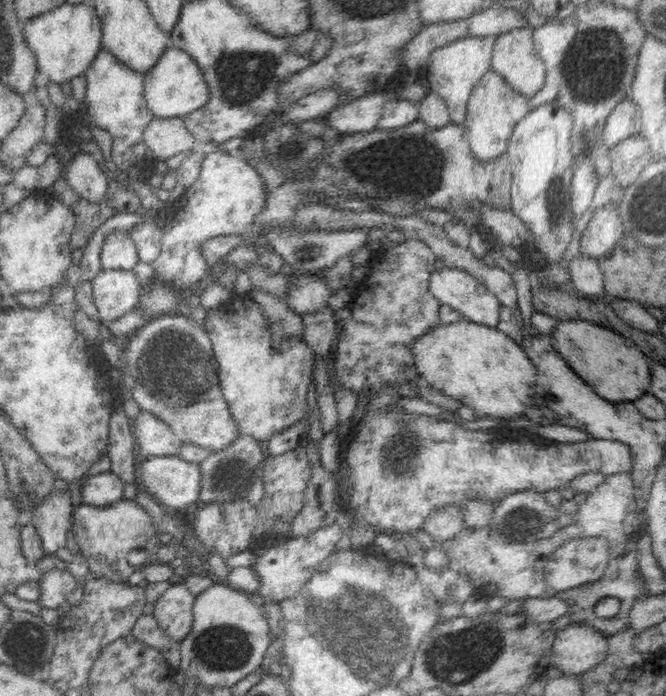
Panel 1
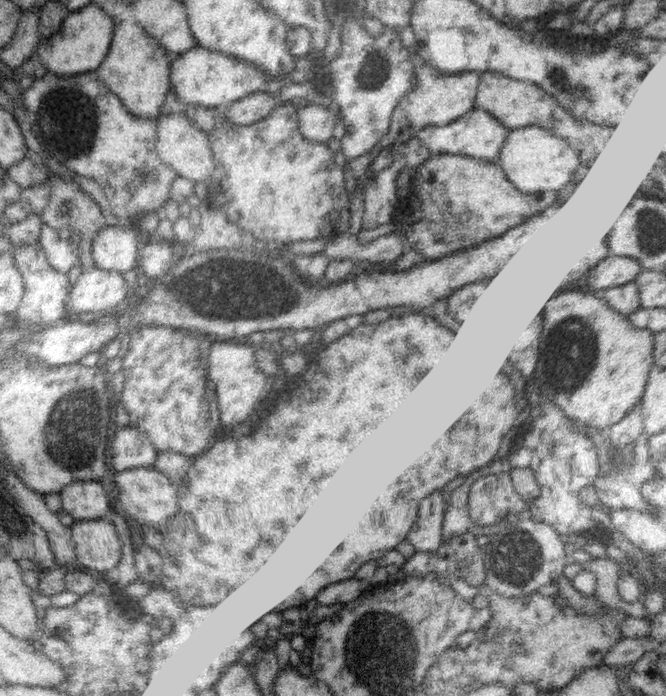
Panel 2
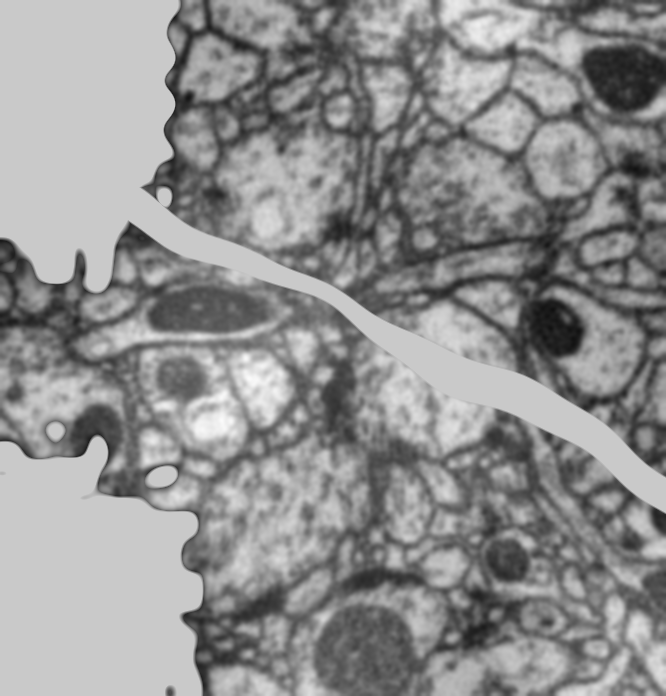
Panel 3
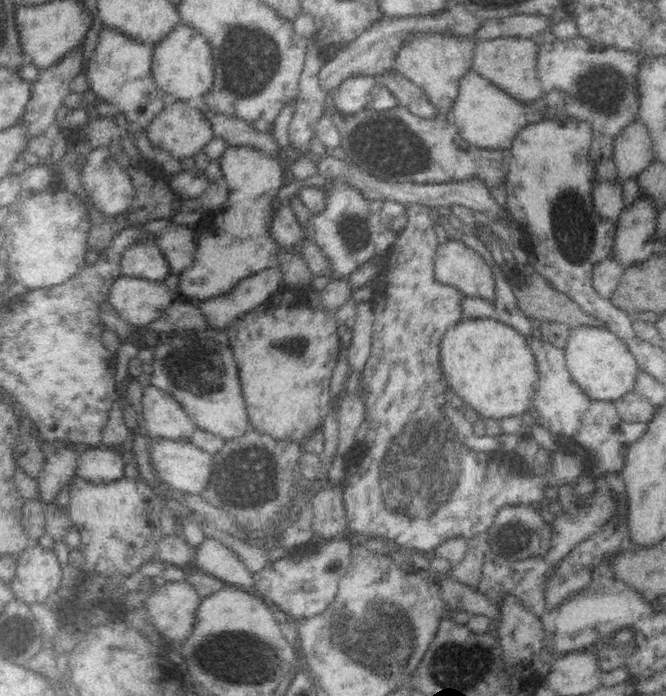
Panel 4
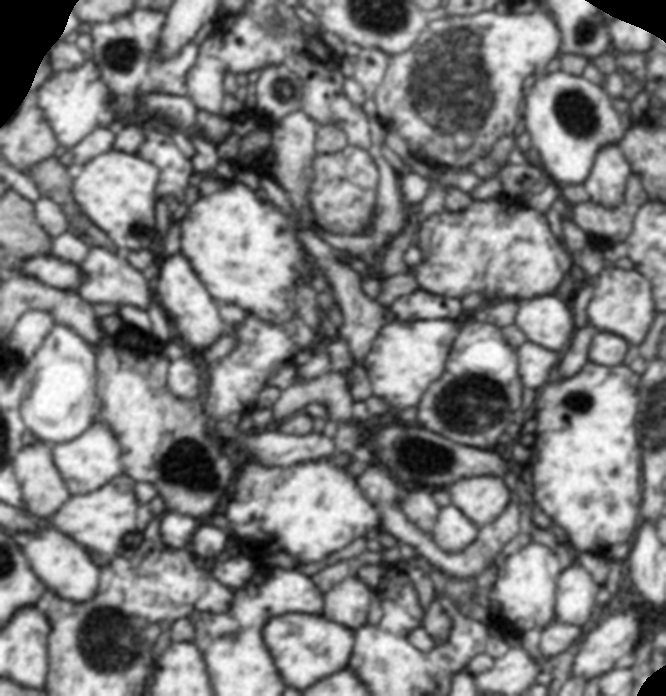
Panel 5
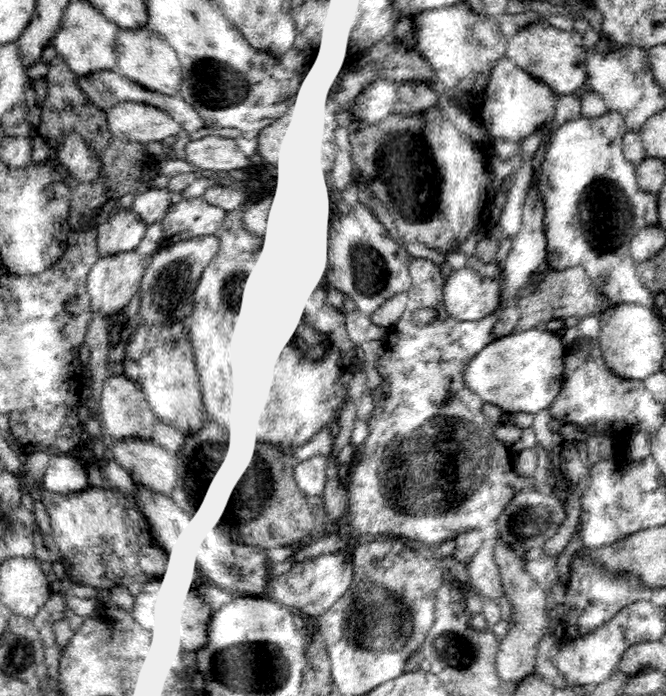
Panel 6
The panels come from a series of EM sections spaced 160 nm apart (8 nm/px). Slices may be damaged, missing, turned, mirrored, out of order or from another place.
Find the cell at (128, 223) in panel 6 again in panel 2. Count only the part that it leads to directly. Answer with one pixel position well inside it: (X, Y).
(117, 250)

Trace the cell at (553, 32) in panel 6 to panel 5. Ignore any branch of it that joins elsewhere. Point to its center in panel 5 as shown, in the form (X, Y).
(44, 492)

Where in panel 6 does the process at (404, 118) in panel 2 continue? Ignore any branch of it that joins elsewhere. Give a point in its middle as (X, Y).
(463, 44)

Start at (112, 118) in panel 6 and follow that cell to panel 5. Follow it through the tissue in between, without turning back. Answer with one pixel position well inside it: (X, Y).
(345, 603)

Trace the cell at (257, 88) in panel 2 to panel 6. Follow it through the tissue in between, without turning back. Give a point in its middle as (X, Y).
(150, 62)

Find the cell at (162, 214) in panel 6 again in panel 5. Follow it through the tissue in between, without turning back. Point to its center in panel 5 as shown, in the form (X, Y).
(421, 507)

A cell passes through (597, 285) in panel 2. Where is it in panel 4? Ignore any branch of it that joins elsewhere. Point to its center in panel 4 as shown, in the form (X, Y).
(636, 232)

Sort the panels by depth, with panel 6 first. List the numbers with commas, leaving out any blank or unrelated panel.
6, 4, 1, 5, 3, 2

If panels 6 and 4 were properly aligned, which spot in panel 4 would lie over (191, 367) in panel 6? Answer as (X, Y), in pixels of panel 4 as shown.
(234, 387)

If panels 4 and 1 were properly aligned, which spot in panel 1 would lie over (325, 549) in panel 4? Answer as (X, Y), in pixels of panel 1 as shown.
(304, 533)

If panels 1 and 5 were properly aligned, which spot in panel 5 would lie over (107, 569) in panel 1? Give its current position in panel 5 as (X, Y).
(647, 286)

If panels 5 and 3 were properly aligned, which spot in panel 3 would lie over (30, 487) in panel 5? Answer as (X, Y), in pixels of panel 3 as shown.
(548, 63)

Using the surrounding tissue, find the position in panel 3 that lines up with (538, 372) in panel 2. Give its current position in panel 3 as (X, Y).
(530, 342)

